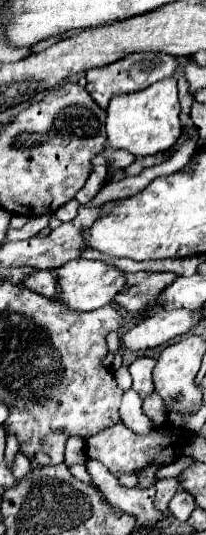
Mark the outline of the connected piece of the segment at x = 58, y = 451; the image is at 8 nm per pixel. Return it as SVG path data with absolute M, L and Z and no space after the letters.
M52 433L48 435L48 441L44 441L44 447L36 455L38 465L60 465L64 461L64 445L66 445L66 435Z

